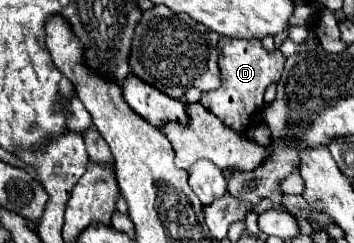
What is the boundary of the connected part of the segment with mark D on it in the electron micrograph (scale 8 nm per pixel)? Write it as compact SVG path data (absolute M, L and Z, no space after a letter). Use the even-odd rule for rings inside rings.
M225 39L217 43L219 49L219 69L221 69L221 87L209 93L203 93L201 105L209 109L225 127L243 133L251 125L251 115L257 109L263 109L263 93L271 83L277 83L283 71L285 57L279 49L267 51L259 39Z

